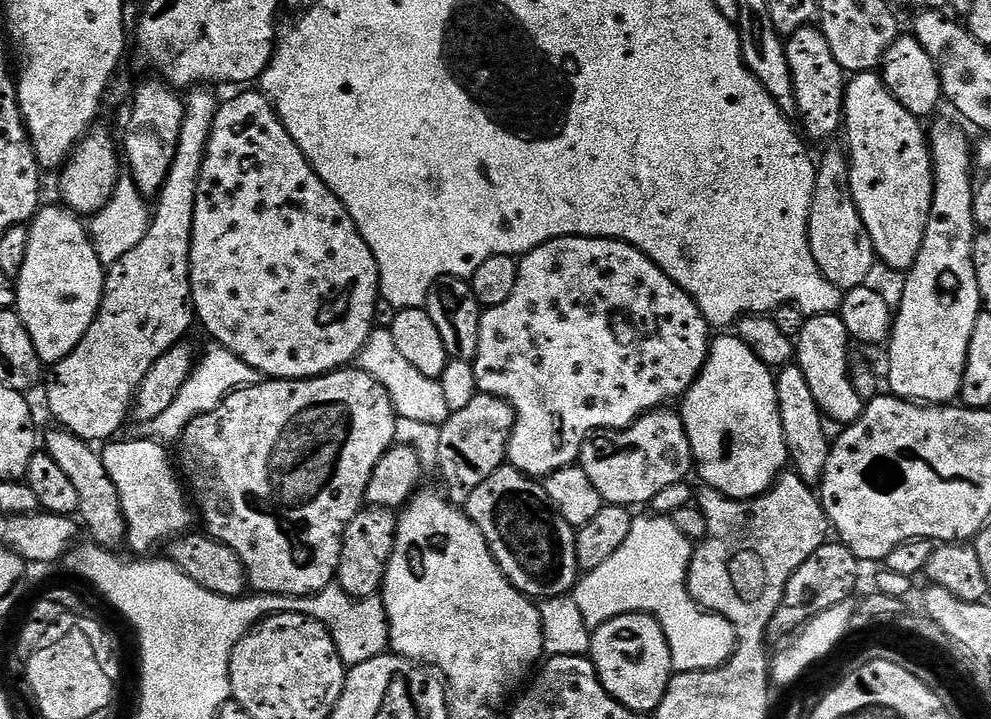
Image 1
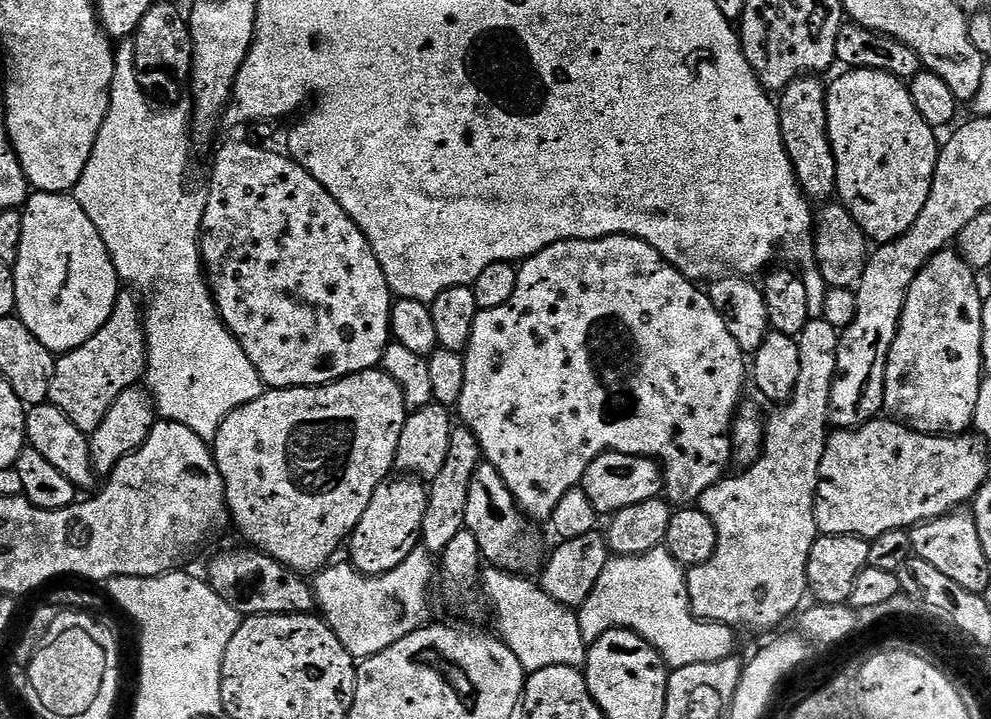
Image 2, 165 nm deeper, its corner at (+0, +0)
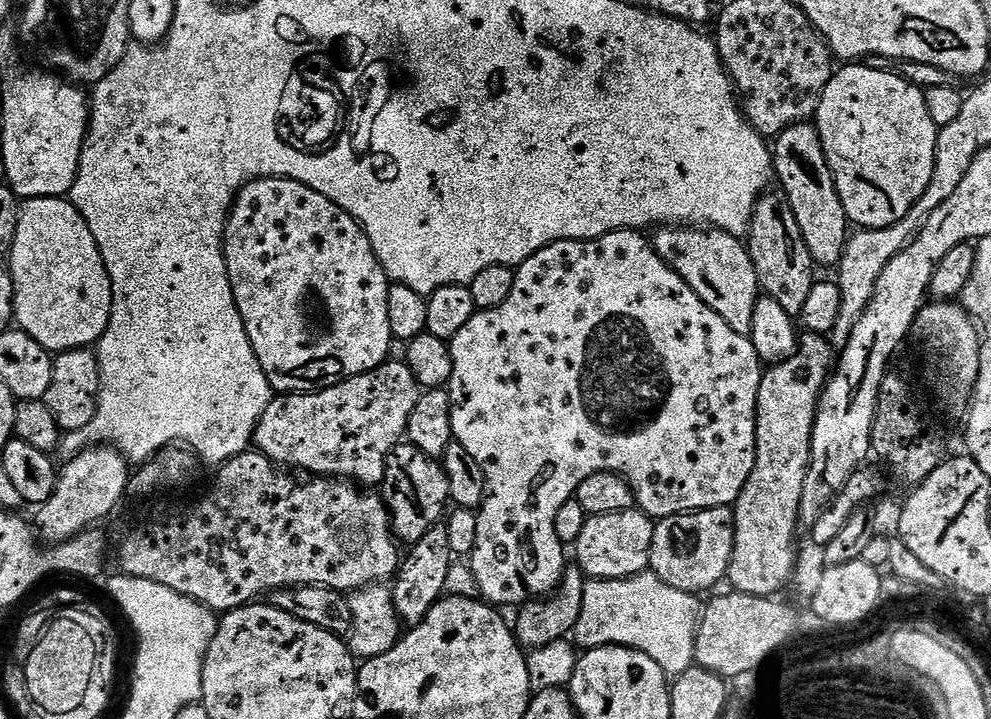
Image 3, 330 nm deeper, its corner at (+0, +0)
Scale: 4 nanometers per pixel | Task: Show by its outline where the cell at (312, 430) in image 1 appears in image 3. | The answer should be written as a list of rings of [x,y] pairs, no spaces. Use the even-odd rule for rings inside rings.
[[[392,358],[366,374],[323,388],[321,392],[277,395],[256,423],[255,451],[273,460],[277,466],[287,466],[292,470],[301,468],[304,471],[301,473],[316,478],[343,478],[360,486],[383,485],[388,456],[405,439],[410,414],[414,414],[421,391],[407,362]]]

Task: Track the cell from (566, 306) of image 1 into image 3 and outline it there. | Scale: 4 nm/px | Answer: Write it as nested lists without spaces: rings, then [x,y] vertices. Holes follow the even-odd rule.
[[[643,231],[611,232],[597,240],[554,242],[519,265],[515,274],[510,298],[494,310],[477,311],[450,341],[454,370],[446,385],[455,443],[466,446],[466,454],[478,462],[484,475],[486,495],[478,509],[478,542],[470,557],[470,567],[479,595],[493,606],[523,606],[559,589],[566,567],[566,548],[554,530],[554,518],[558,510],[575,497],[578,486],[582,486],[590,474],[612,472],[623,476],[636,496],[635,507],[656,522],[683,512],[735,505],[756,461],[756,403],[762,375],[762,362],[751,339],[738,334],[738,330],[730,330],[728,323],[714,314],[714,310],[710,310],[710,306],[706,306],[706,302],[694,294],[692,287],[663,260]]]

